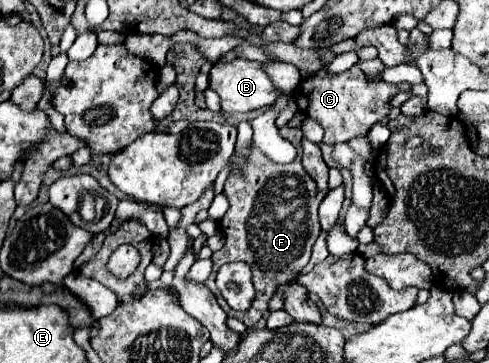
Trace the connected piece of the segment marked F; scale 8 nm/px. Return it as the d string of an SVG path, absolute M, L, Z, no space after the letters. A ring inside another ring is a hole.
M257 148L251 150L249 162L243 168L243 174L229 176L225 182L225 196L229 198L229 210L221 220L221 230L225 234L225 246L211 256L213 260L213 272L207 278L205 286L217 296L221 308L233 316L245 322L247 328L253 328L263 314L269 308L269 300L275 294L279 284L285 284L287 280L293 280L309 262L311 248L319 236L319 216L317 208L325 194L319 194L315 188L315 182L301 166L301 156L291 164L275 164L265 154L261 154ZM229 262L247 262L253 270L253 284L257 290L257 298L249 312L235 314L221 296L215 286L217 270L223 264Z

